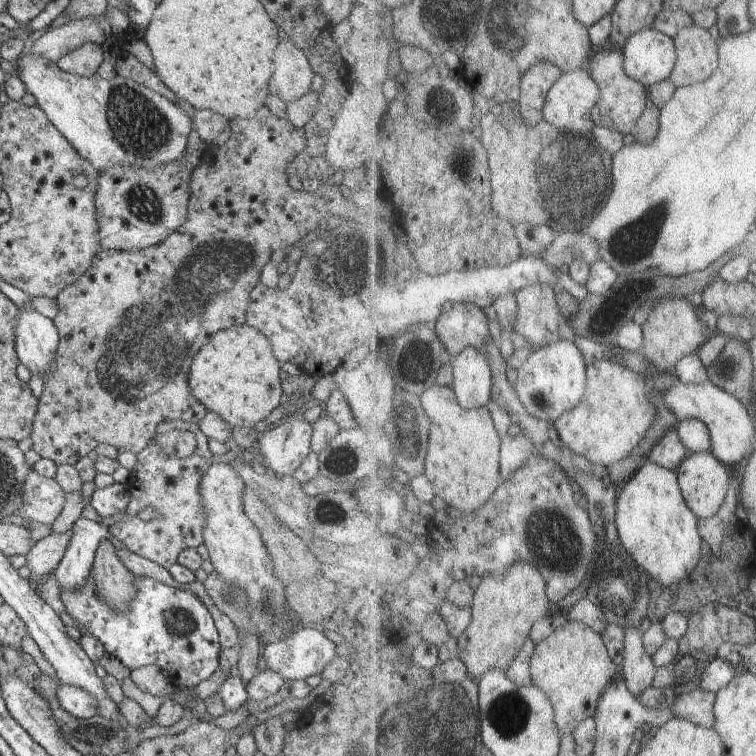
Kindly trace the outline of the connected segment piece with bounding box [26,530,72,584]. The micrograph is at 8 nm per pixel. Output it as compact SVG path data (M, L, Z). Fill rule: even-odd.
M72 530L64 534L50 534L30 548L30 552L26 554L27 566L30 569L29 582L36 584L56 570L66 553L70 536Z

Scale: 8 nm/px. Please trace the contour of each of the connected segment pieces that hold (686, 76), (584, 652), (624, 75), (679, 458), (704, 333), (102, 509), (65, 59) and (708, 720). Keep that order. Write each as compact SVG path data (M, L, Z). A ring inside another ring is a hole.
M702 26L684 28L677 37L680 58L672 82L680 88L710 80L721 68L720 41Z
M571 619L539 644L533 658L534 685L552 698L559 728L564 733L575 733L586 720L598 714L602 696L621 671L622 666L610 656L604 634Z
M603 49L597 53L589 65L592 76L602 86L603 100L594 108L594 122L598 126L605 126L620 130L627 134L636 134L638 124L644 112L652 105L650 88L630 76L626 69L626 54L624 49Z
M675 428L654 448L651 462L662 464L666 468L679 472L682 464L694 454L684 443L680 430Z
M686 297L664 299L644 326L647 339L644 347L645 356L648 356L661 372L673 372L686 356L701 351L710 339L721 333L720 318L715 311L704 306L694 306Z
M122 484L96 489L90 504L96 510L102 520L108 520L120 512L127 510L130 503L129 490Z
M92 38L76 48L76 50L62 56L57 66L60 70L80 77L93 77L102 64L102 48L92 44Z
M698 688L692 692L677 693L677 699L670 708L677 718L684 718L697 724L714 728L716 726L716 704L718 693Z

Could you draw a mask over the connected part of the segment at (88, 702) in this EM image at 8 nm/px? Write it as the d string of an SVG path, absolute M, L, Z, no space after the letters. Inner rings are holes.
M59 682L56 696L58 696L60 706L75 718L90 719L98 712L98 702L94 700L94 696L90 696L86 690L78 686Z

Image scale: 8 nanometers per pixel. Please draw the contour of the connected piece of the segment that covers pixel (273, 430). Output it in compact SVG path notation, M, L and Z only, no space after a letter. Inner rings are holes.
M286 417L268 428L259 440L264 465L282 476L292 476L311 452L312 423Z

